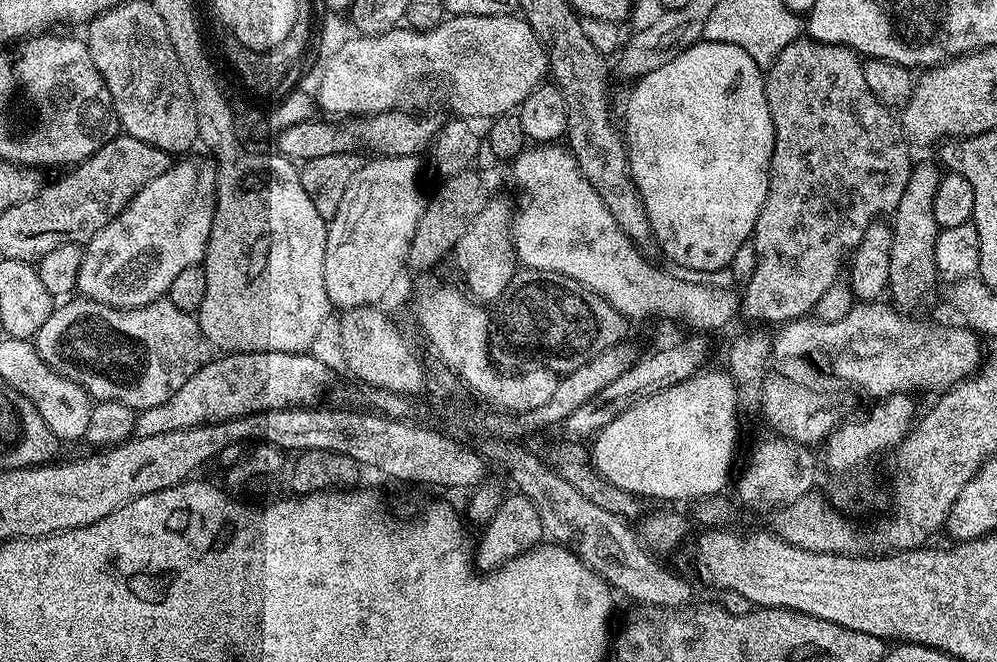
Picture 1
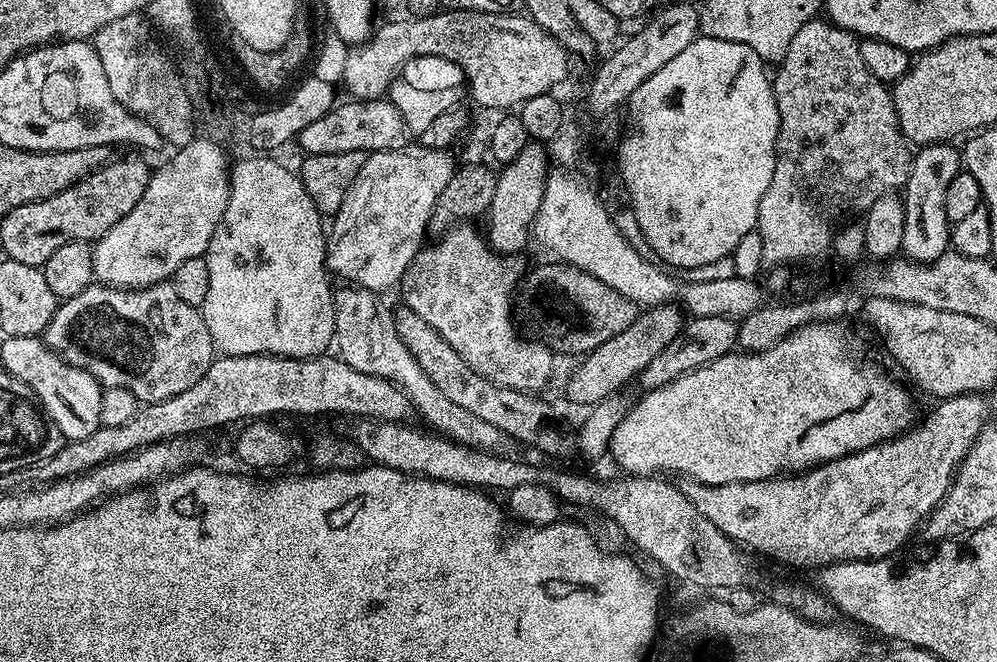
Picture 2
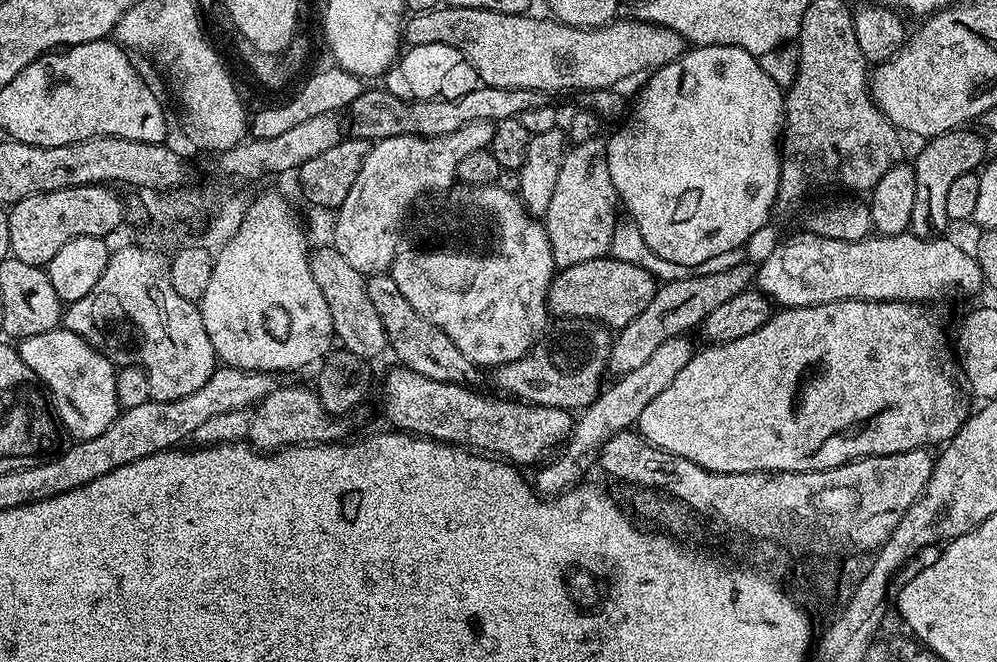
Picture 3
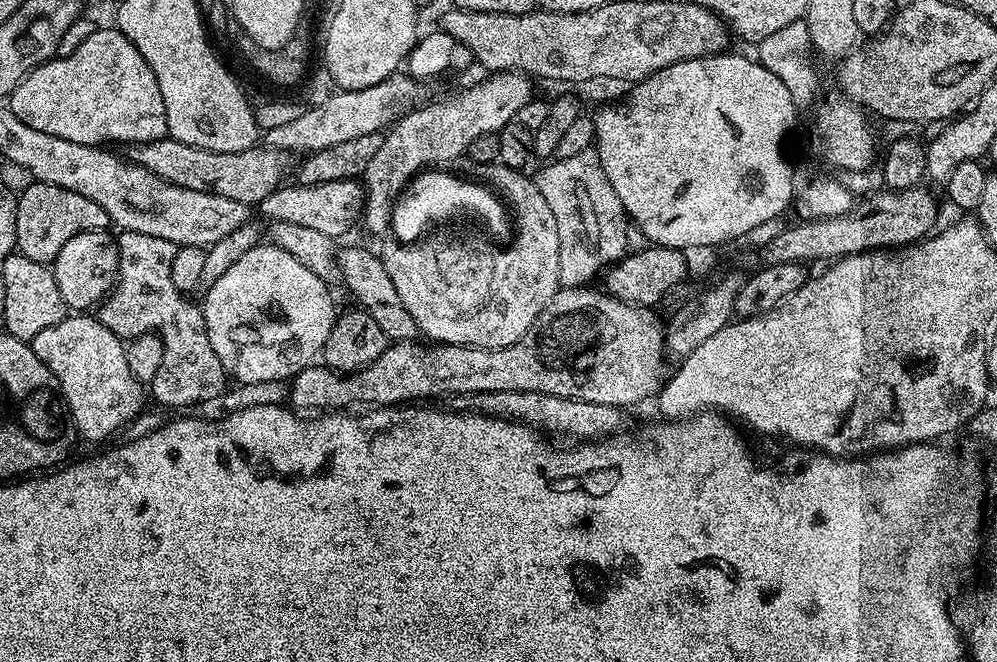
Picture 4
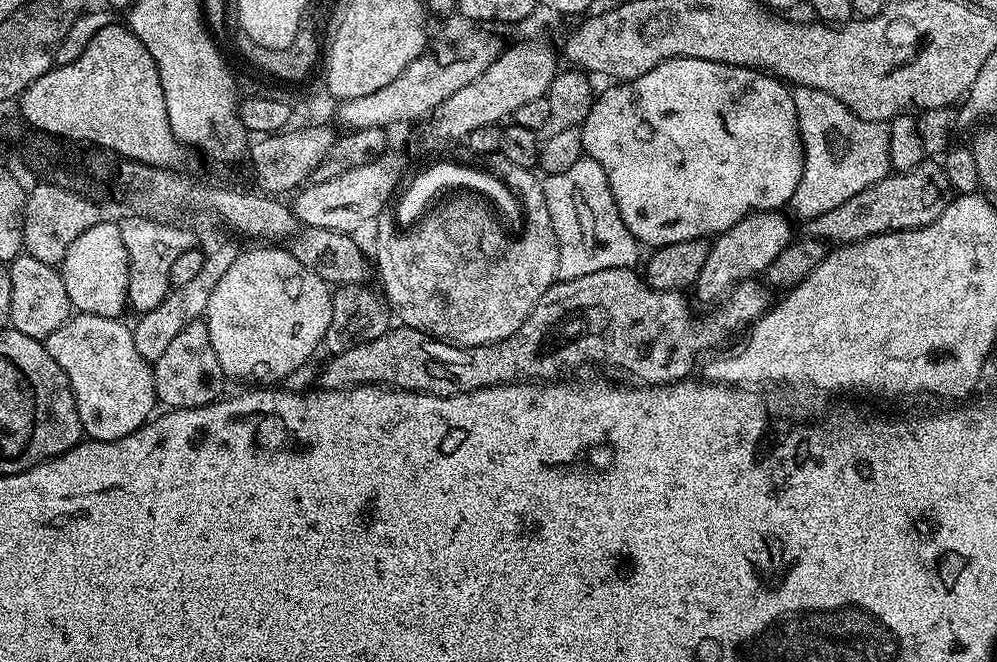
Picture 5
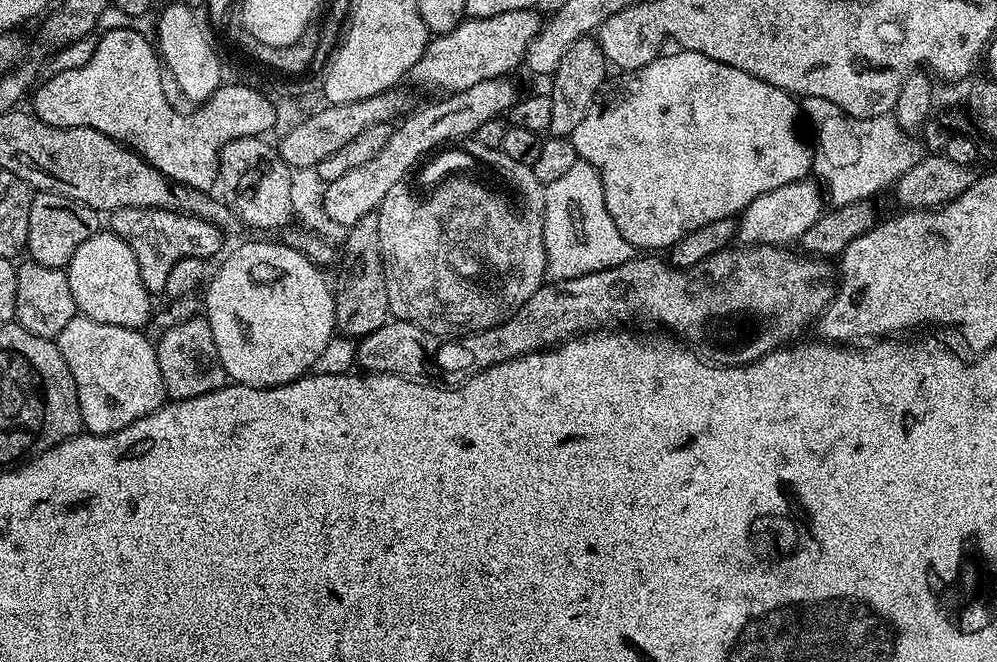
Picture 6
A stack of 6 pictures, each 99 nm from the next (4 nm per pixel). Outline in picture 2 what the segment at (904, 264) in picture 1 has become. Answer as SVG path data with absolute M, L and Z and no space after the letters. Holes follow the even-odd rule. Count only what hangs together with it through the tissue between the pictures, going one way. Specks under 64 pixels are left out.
M955 143L925 144L913 155L908 181L902 189L904 229L900 243L903 255L918 264L933 264L950 248L950 225L946 218L946 186L962 171L962 152Z

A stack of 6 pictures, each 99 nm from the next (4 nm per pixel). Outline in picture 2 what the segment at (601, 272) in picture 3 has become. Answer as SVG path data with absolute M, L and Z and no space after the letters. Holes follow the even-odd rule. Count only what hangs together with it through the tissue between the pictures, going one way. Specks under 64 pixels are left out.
M563 262L540 264L532 273L523 277L514 296L514 304L528 320L536 323L539 339L553 353L569 352L575 358L593 352L602 342L610 342L614 334L622 334L626 326L636 319L638 312L632 300L618 290L606 286L588 272Z

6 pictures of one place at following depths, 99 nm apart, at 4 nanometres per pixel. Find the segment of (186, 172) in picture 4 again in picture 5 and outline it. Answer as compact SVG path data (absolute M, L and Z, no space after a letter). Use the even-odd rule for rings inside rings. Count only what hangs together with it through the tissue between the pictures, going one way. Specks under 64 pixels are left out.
M316 124L313 128L292 126L287 130L281 130L257 139L260 141L257 144L255 141L250 148L252 172L256 175L255 187L265 194L284 194L280 192L288 191L291 193L293 189L303 185L311 177L312 171L320 165L322 158L326 158L330 146L336 141L336 137L337 133L331 132L326 125Z

